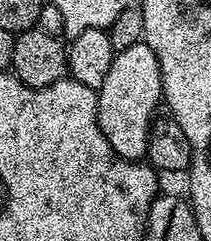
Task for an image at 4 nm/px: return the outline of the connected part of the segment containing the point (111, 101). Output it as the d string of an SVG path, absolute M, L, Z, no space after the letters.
M145 41L117 52L108 77L104 77L104 85L97 88L97 92L98 127L104 137L108 137L108 145L112 145L120 157L141 160L146 154L150 123L163 102L162 74L156 53L148 49Z

